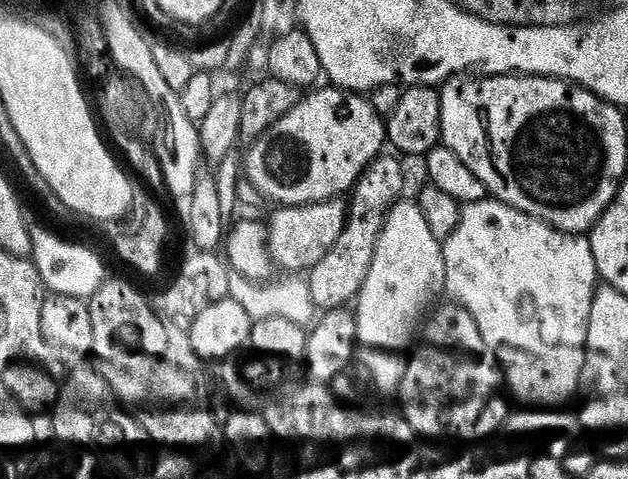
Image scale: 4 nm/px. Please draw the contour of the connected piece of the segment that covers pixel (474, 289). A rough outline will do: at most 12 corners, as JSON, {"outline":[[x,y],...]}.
{"outline":[[489,199],[446,293],[528,407],[579,394],[592,242]]}

